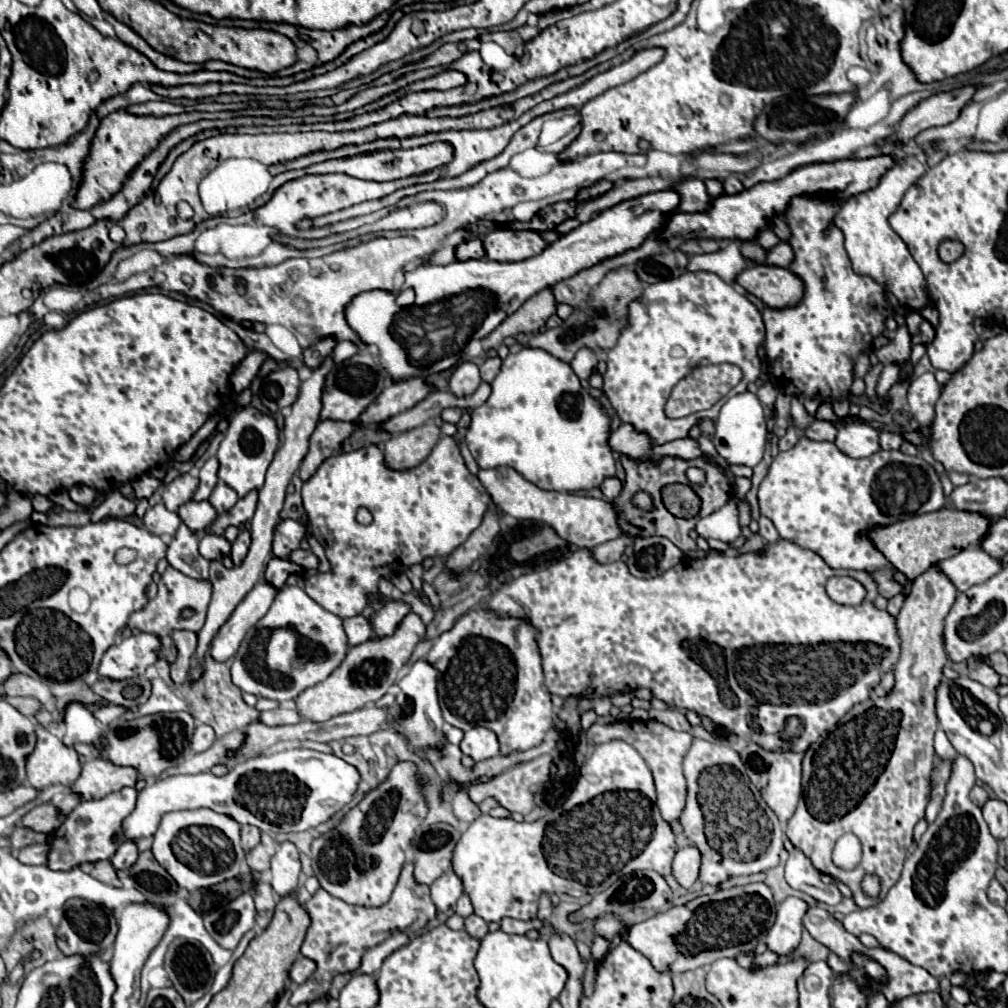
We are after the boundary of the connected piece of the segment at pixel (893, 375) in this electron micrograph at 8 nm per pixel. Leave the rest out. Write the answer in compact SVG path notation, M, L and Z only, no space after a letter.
M888 364L884 366L876 386L876 392L879 397L883 397L888 390L898 381L900 366Z

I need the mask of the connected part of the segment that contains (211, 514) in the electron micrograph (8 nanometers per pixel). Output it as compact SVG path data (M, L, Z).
M188 501L178 509L178 515L186 527L190 527L192 531L200 531L200 533L204 533L208 529L208 523L216 519L216 511L208 501L204 503Z

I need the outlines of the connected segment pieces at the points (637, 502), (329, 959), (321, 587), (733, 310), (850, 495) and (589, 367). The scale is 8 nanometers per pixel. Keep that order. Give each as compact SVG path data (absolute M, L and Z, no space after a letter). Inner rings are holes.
M638 491L638 493L634 493L634 497L632 497L630 503L632 503L636 509L640 509L640 511L650 511L650 509L654 507L652 497L650 497L646 491Z
M406 863L402 867L396 889L384 907L352 907L342 899L328 895L328 891L318 889L312 895L312 899L304 903L304 909L308 911L312 925L306 931L306 939L302 943L302 955L314 959L318 969L306 983L302 983L294 991L290 999L290 1005L294 1007L300 1003L312 1003L316 999L326 997L336 973L340 975L346 971L352 973L358 971L364 951L374 945L380 945L384 939L392 935L392 931L406 931L410 935L416 935L416 931L420 931L428 921L436 917L436 907L430 901L430 887L418 885L412 879L412 863Z
M442 435L430 457L422 465L408 471L388 471L388 467L384 467L378 445L332 455L316 469L308 481L304 481L302 505L308 515L308 531L324 547L326 559L330 563L328 573L312 575L306 579L304 591L326 611L332 611L340 617L354 617L360 615L366 607L364 595L378 593L378 579L396 571L396 561L404 567L410 567L414 563L422 563L424 557L436 559L460 547L482 523L490 499L478 477L466 469L456 439ZM360 507L366 507L372 513L370 525L360 525L356 521L356 511Z
M686 271L684 275L660 283L646 285L644 295L628 305L628 325L620 329L620 337L612 349L606 351L606 373L604 373L604 393L624 423L632 423L636 431L648 433L656 443L668 443L674 439L688 437L692 425L696 425L696 413L680 419L670 419L664 413L664 405L674 389L674 385L684 379L694 367L732 363L742 369L744 377L734 387L736 393L746 391L750 381L760 375L758 347L764 341L764 321L760 311L740 295L730 283L722 281L718 275L708 271Z
M802 437L796 447L776 455L768 475L760 483L758 503L760 513L774 523L784 541L820 555L832 569L874 571L880 567L890 567L890 563L884 559L884 555L880 555L880 551L876 551L866 531L874 525L890 525L912 515L938 511L944 507L946 497L942 493L936 471L918 455L912 457L904 455L902 451L880 449L870 457L852 459L838 451L834 443L818 443Z
M582 347L582 349L574 355L574 359L570 361L570 367L574 369L574 373L576 373L580 379L588 379L588 377L592 375L596 363L598 363L598 355L596 355L592 349Z

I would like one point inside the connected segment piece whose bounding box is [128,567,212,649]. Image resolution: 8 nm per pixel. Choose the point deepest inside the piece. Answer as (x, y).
(176, 592)

